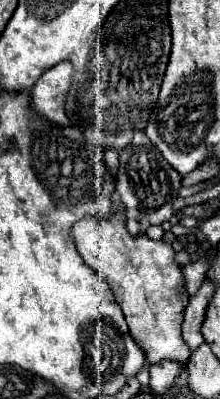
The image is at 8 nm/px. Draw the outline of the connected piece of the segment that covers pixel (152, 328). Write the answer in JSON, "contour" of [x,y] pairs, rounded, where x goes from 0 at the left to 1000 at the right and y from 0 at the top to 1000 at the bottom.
{"contour":[[[527,516],[518,546],[455,556],[418,541],[336,561],[327,591],[382,657],[436,677],[509,722],[527,757],[555,767],[609,857],[655,877],[682,912],[727,902],[800,902],[845,912],[864,877],[827,852],[827,797],[855,767],[855,732],[836,727],[836,692],[791,652],[791,627],[736,602],[682,602],[664,586],[600,591],[573,576],[564,516]]]}

